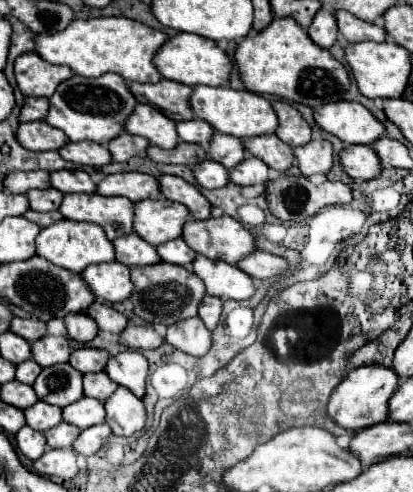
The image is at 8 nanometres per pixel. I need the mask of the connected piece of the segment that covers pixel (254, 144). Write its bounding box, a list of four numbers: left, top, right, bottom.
[243,134,295,170]

